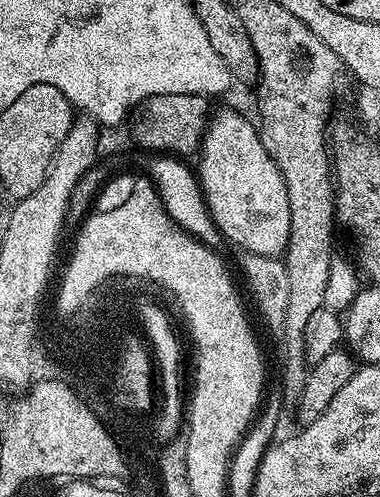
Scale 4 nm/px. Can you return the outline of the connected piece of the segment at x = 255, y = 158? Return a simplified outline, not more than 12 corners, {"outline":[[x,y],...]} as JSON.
{"outline":[[208,119],[198,177],[223,237],[283,255],[290,200],[259,129]]}

